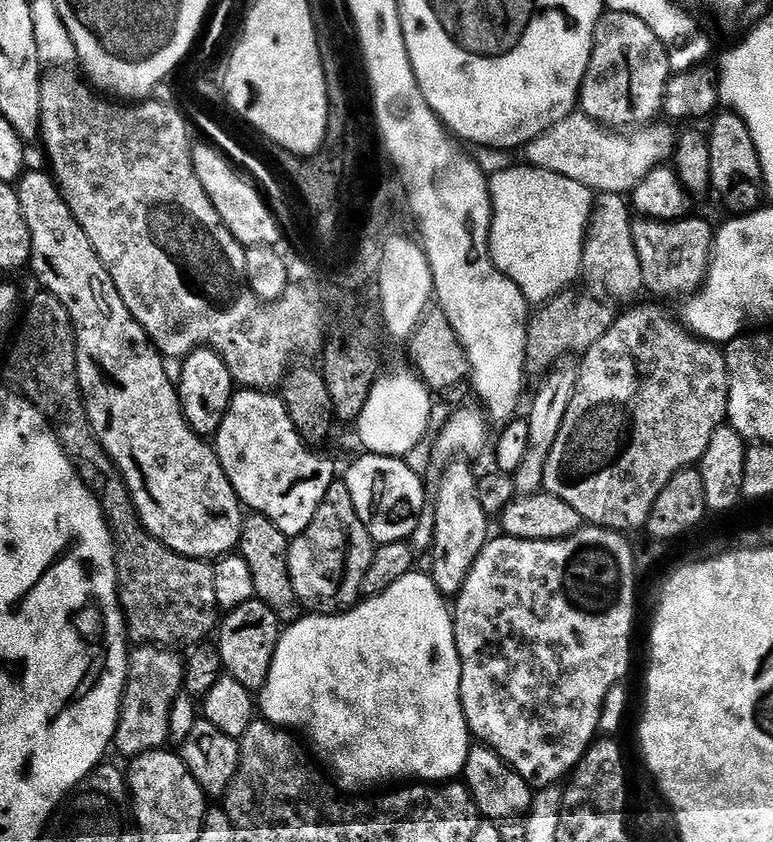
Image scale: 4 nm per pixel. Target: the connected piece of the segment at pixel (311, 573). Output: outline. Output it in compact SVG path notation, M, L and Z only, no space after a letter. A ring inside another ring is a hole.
M337 478L326 490L326 498L310 526L289 543L288 565L294 594L298 594L309 613L339 614L361 599L364 579L369 579L377 555L377 545L355 513L345 481Z

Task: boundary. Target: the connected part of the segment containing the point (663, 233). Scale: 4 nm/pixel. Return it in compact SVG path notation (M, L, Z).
M685 216L678 220L650 219L650 226L642 238L633 236L636 245L637 256L640 262L640 270L643 278L643 289L658 296L683 296L695 293L702 285L709 267L714 228L700 218Z

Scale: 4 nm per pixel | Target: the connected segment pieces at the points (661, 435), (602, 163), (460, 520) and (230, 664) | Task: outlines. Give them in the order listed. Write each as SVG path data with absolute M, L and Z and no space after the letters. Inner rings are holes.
M652 304L632 308L629 312L621 311L610 326L610 330L606 330L606 334L602 334L602 338L598 338L598 342L594 342L594 346L590 346L588 351L583 353L581 360L584 361L580 364L580 372L578 368L574 398L567 407L561 429L558 431L549 457L546 458L542 488L543 491L557 496L562 502L572 506L580 515L581 521L598 528L610 528L613 532L628 534L631 533L631 528L643 529L647 525L648 517L651 516L656 503L656 496L663 490L665 483L675 477L672 476L675 472L680 472L691 464L692 467L699 465L707 452L713 432L725 423L728 410L728 363L725 353L715 343L697 338L683 323L675 324L666 313Z
M577 110L525 144L522 148L523 161L531 167L562 174L591 189L593 193L624 196L631 193L650 171L669 159L669 146L675 143L676 134L669 123L660 123L633 129L630 134L607 129Z
M451 459L436 490L436 500L432 505L434 513L433 544L430 549L432 568L430 575L446 598L455 597L460 592L468 572L472 568L478 553L487 544L489 513L483 508L478 494L478 481L467 459Z
M250 599L229 611L216 634L216 645L225 671L251 692L261 690L269 677L281 631L282 621L261 600Z

